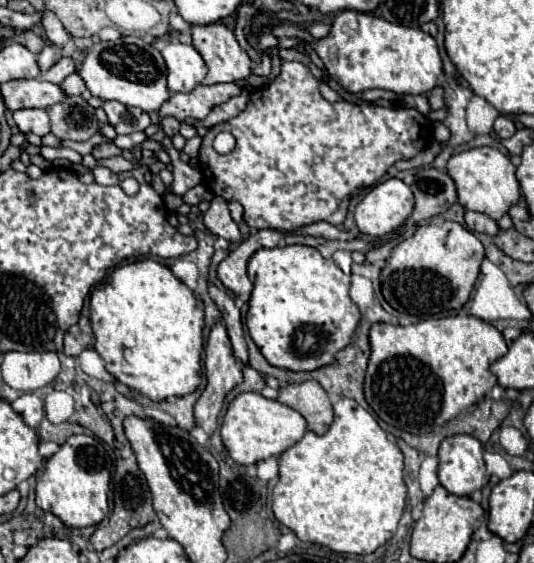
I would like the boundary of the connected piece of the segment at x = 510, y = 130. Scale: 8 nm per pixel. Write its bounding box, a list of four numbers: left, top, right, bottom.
[494,117,516,139]

